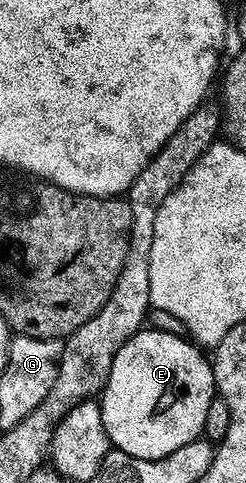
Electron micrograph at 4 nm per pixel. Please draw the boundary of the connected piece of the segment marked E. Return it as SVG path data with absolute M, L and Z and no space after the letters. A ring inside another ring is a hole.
M148 326L118 350L98 403L111 447L134 458L157 460L204 436L210 402L217 399L212 361L191 339Z

